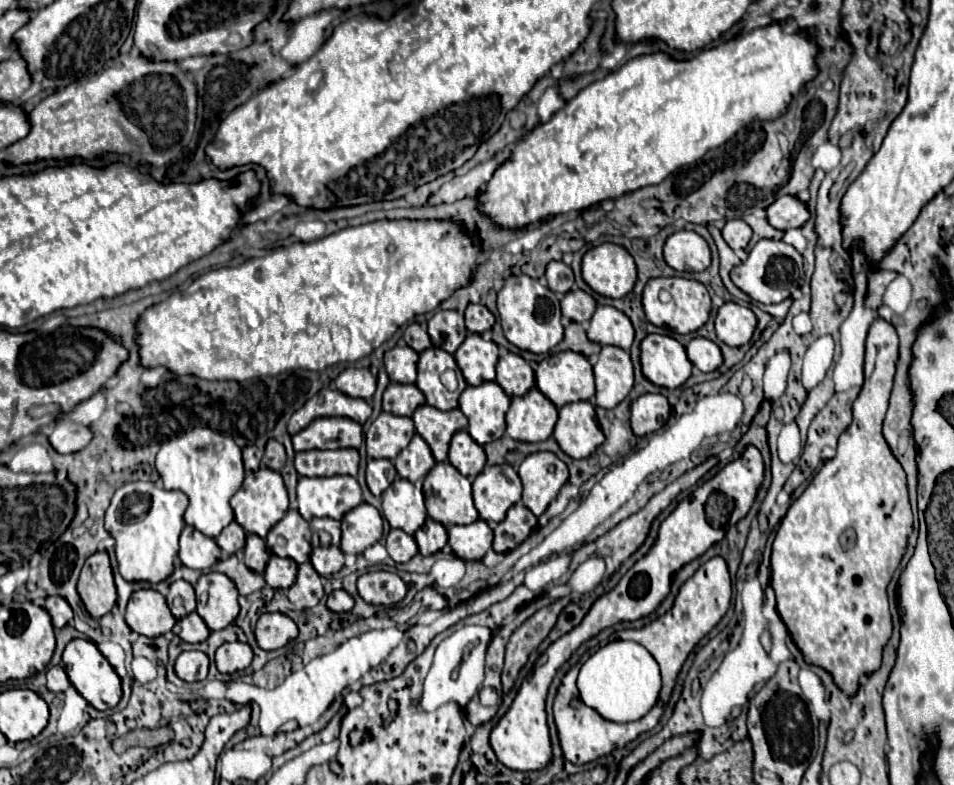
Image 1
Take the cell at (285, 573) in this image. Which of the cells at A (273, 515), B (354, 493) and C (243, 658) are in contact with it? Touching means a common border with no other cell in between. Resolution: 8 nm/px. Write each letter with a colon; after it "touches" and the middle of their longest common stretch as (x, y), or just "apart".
A: apart
B: apart
C: apart

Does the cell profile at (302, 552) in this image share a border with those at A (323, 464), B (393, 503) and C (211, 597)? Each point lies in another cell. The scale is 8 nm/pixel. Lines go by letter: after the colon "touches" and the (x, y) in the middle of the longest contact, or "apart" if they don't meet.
A: apart
B: apart
C: apart

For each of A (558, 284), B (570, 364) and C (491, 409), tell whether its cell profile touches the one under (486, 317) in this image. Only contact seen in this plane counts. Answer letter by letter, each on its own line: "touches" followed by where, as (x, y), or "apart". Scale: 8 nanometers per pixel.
A: apart
B: apart
C: apart

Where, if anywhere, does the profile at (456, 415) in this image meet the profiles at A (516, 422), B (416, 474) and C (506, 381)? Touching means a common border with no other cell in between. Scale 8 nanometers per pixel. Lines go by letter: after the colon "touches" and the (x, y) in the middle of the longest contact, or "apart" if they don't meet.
A: apart
B: touches (428, 445)
C: apart

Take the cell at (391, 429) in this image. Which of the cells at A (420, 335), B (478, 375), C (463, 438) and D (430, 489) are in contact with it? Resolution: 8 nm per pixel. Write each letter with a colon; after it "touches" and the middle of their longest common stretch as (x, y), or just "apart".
A: apart
B: apart
C: apart
D: apart

